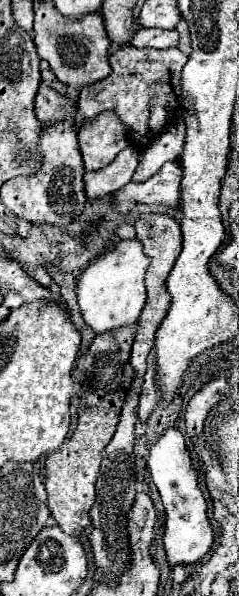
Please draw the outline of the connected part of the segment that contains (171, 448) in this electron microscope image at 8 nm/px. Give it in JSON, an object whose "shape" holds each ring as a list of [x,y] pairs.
{"shape":[[[168,427],[158,437],[158,441],[150,447],[148,469],[166,511],[164,549],[168,555],[168,563],[174,567],[174,565],[190,565],[200,561],[212,547],[214,531],[208,523],[206,499],[202,489],[198,487],[198,477],[196,471],[192,469],[190,455],[186,451],[184,435],[176,427]]]}

